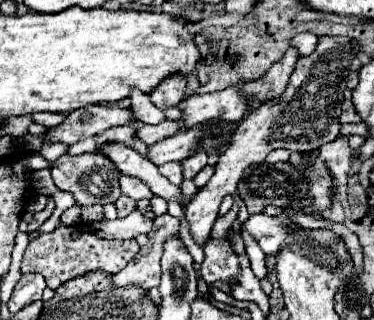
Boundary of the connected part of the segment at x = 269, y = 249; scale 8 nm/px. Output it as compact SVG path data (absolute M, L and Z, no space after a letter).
M250 215L248 221L242 223L242 231L248 231L260 245L260 249L266 255L278 253L282 245L288 243L290 229L282 225L278 219L268 217L268 215Z

